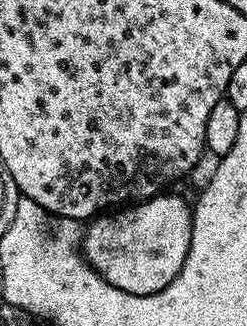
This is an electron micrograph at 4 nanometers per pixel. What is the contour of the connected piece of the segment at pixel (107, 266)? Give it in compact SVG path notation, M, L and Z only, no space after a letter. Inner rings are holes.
M173 191L118 208L112 215L98 215L84 226L79 249L85 264L107 279L111 287L131 295L151 295L163 291L179 275L191 247L193 211L190 202L169 192Z

